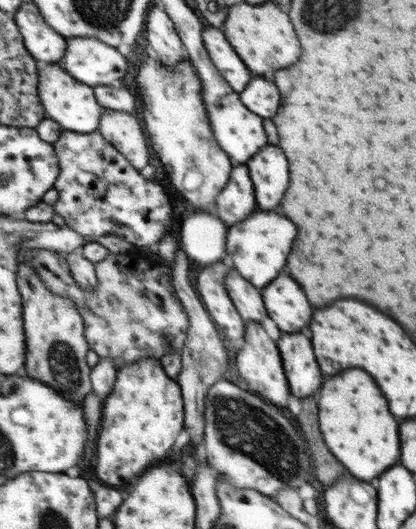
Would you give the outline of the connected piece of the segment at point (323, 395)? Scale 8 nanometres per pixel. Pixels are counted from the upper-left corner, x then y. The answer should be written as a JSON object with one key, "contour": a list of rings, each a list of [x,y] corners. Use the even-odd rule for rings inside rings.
{"contour":[[[347,369],[347,373],[339,373],[327,379],[327,385],[319,391],[319,425],[323,439],[331,453],[351,471],[353,477],[359,477],[361,481],[369,482],[377,479],[381,473],[385,473],[391,465],[399,461],[399,423],[389,413],[387,399],[383,397],[381,389],[375,385],[369,373],[361,369]]]}

